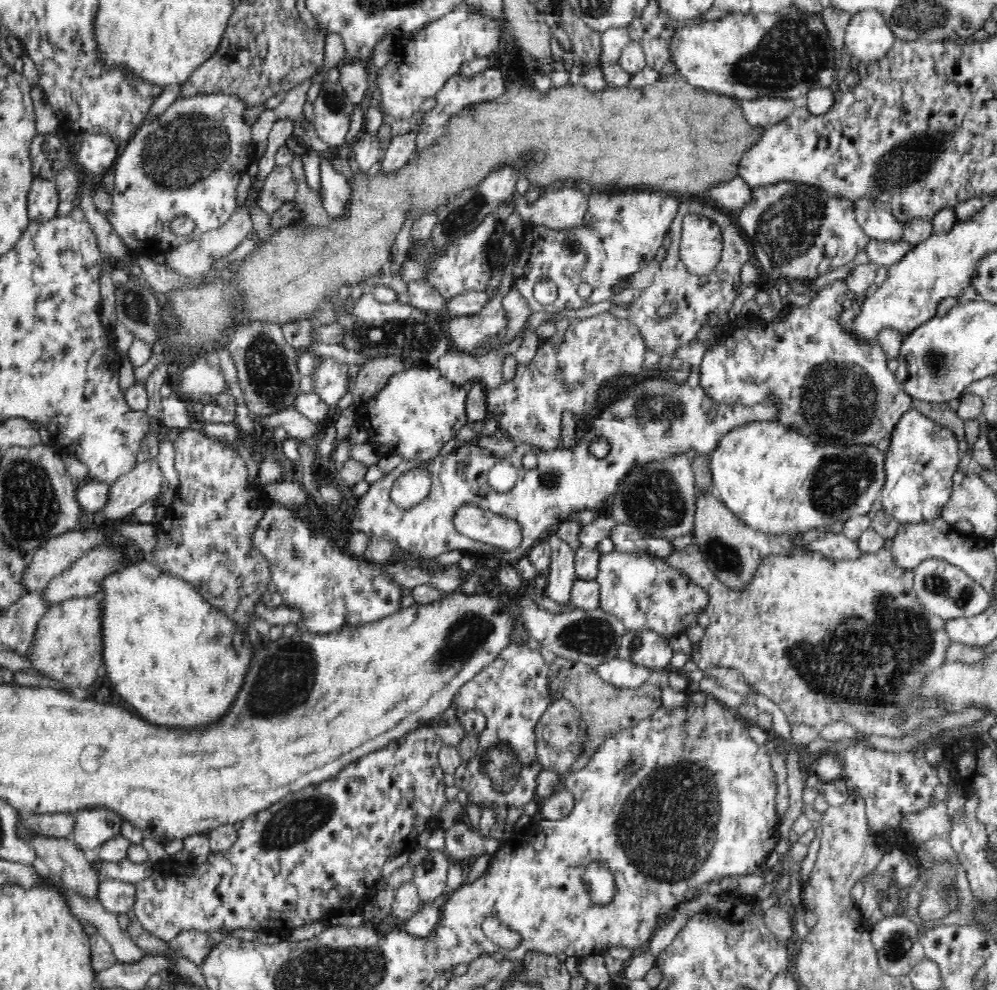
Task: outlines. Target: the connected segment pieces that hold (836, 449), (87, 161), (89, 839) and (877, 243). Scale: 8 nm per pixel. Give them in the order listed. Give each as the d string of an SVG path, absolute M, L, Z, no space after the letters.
M776 420L745 422L743 426L737 426L725 432L720 437L716 448L709 454L709 468L710 473L712 473L711 491L717 495L721 503L732 514L740 517L748 526L765 533L776 534L794 534L796 531L805 531L818 525L844 523L850 516L868 514L874 500L879 498L884 479L886 479L886 475L884 475L884 453L877 448L877 444L870 444L870 446L818 446L808 439L804 440L803 436L800 438L797 432Z
M86 133L79 142L79 160L92 174L105 174L119 158L120 148L108 135Z
M102 809L81 811L75 814L69 838L80 850L90 850L121 834L122 822L124 821L113 811Z
M904 238L895 241L872 239L865 248L865 252L868 254L870 263L889 268L891 265L899 264L914 247L914 244Z

